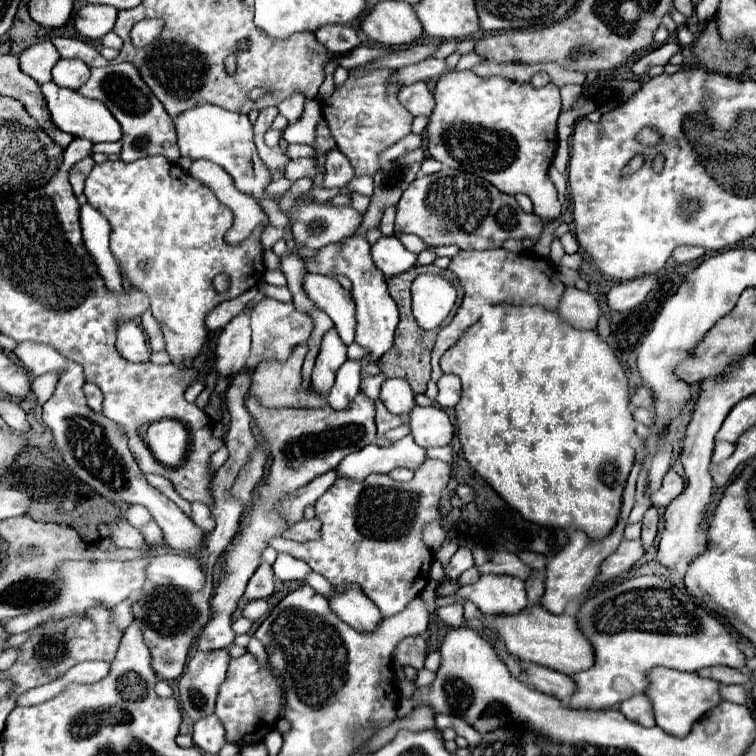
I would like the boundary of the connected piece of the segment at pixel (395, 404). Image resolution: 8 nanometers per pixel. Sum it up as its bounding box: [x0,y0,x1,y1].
[380,379,416,415]

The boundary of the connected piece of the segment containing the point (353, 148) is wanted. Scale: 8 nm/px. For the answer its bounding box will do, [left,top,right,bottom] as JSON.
[322,65,414,175]

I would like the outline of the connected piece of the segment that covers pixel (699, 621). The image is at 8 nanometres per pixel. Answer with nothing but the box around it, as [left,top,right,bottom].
[570,577,746,709]

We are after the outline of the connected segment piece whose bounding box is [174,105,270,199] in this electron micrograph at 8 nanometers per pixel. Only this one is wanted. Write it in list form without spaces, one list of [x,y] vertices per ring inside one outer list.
[[[200,105],[176,115],[174,127],[178,133],[178,147],[182,157],[190,157],[192,161],[212,161],[234,179],[236,189],[240,189],[242,193],[254,195],[258,199],[268,197],[264,193],[264,187],[270,183],[270,171],[258,157],[258,151],[252,141],[252,125],[246,115],[232,113],[216,105]]]

